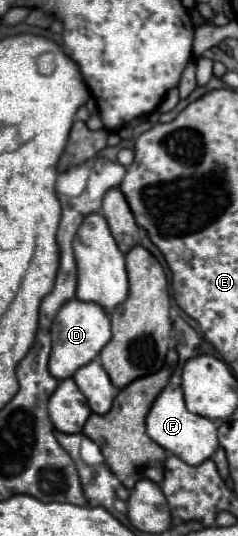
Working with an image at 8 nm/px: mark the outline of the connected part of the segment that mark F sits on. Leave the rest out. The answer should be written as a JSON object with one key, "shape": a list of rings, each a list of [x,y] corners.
{"shape":[[[167,384],[161,390],[161,394],[157,396],[157,400],[153,402],[153,406],[147,414],[147,434],[169,454],[179,456],[181,460],[185,460],[191,466],[201,464],[203,460],[211,458],[219,446],[217,444],[217,426],[209,418],[191,414],[183,402],[183,390],[173,384]]]}

